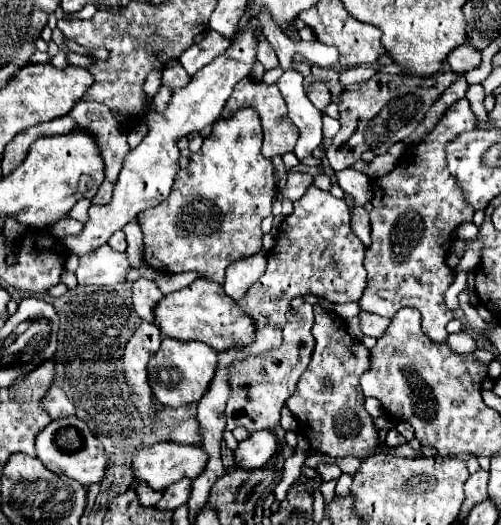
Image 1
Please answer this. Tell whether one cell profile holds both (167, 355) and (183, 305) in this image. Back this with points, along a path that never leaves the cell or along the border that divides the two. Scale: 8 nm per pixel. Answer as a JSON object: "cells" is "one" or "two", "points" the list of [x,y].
{"cells":"two","points":[[162,336],[177,339],[177,341],[206,343],[217,352]]}

